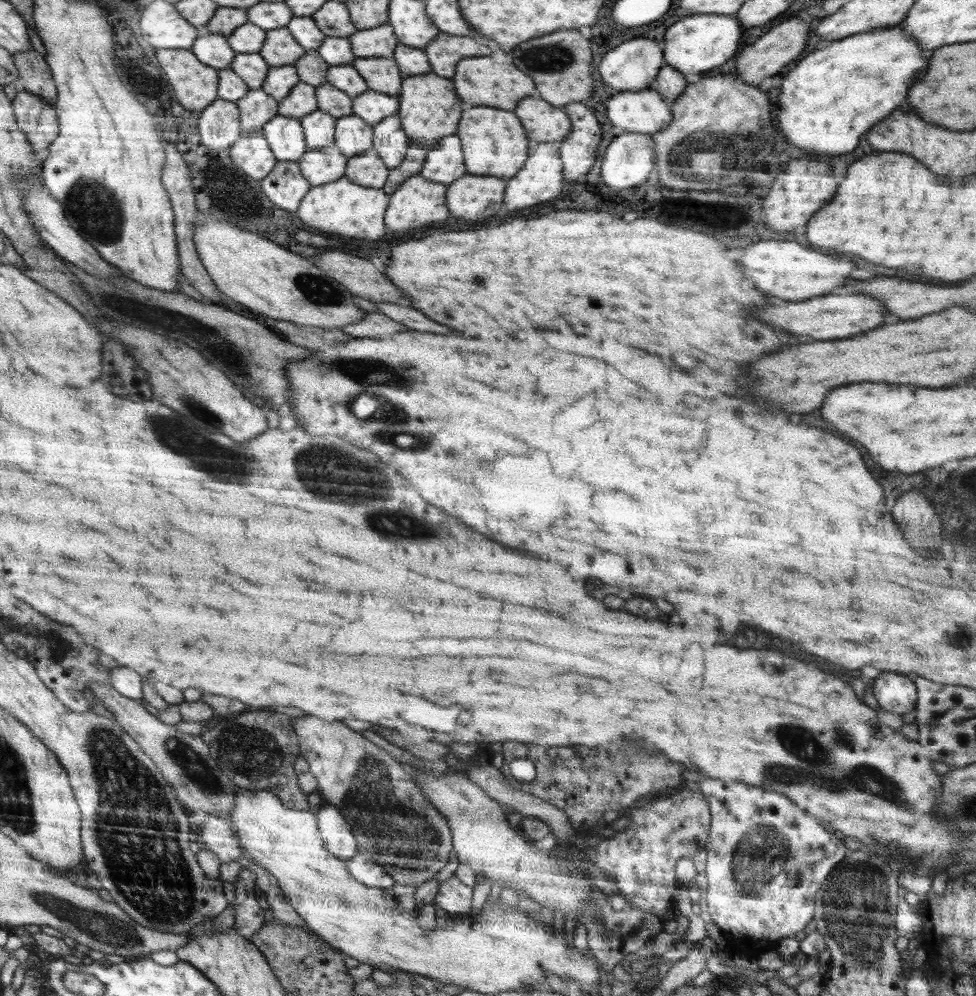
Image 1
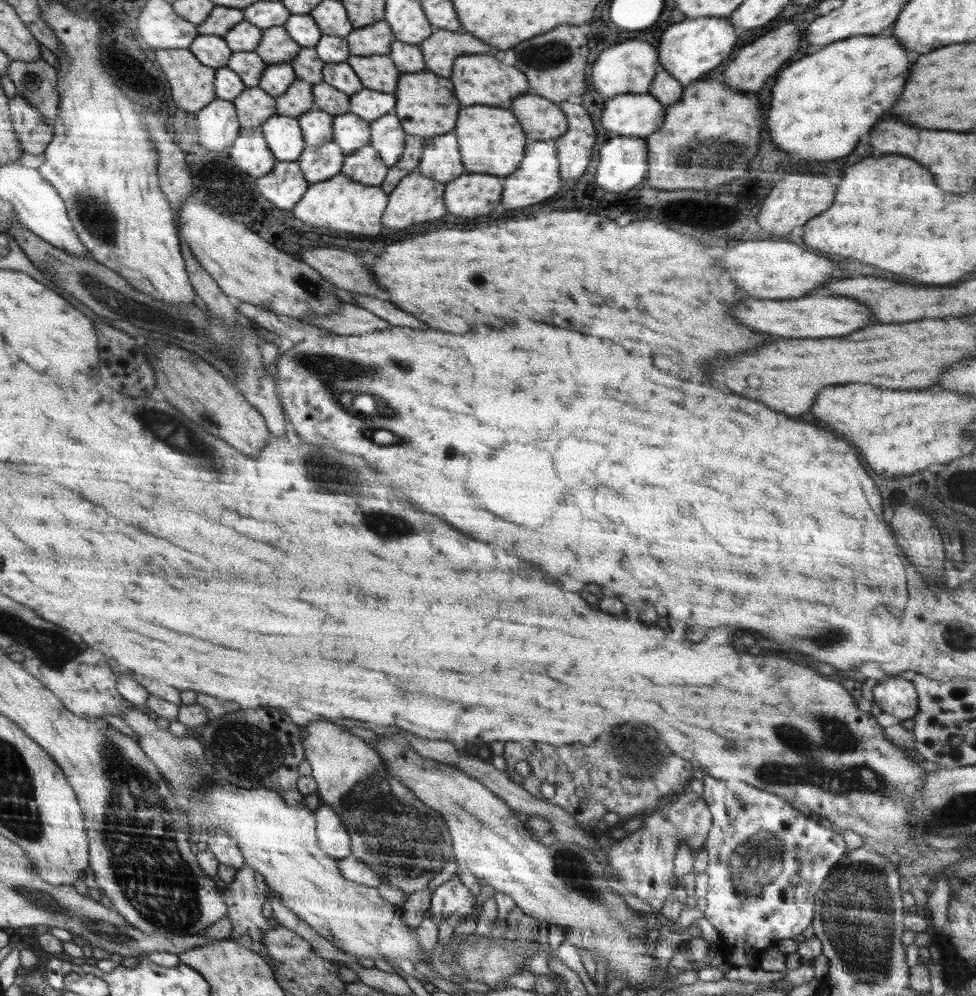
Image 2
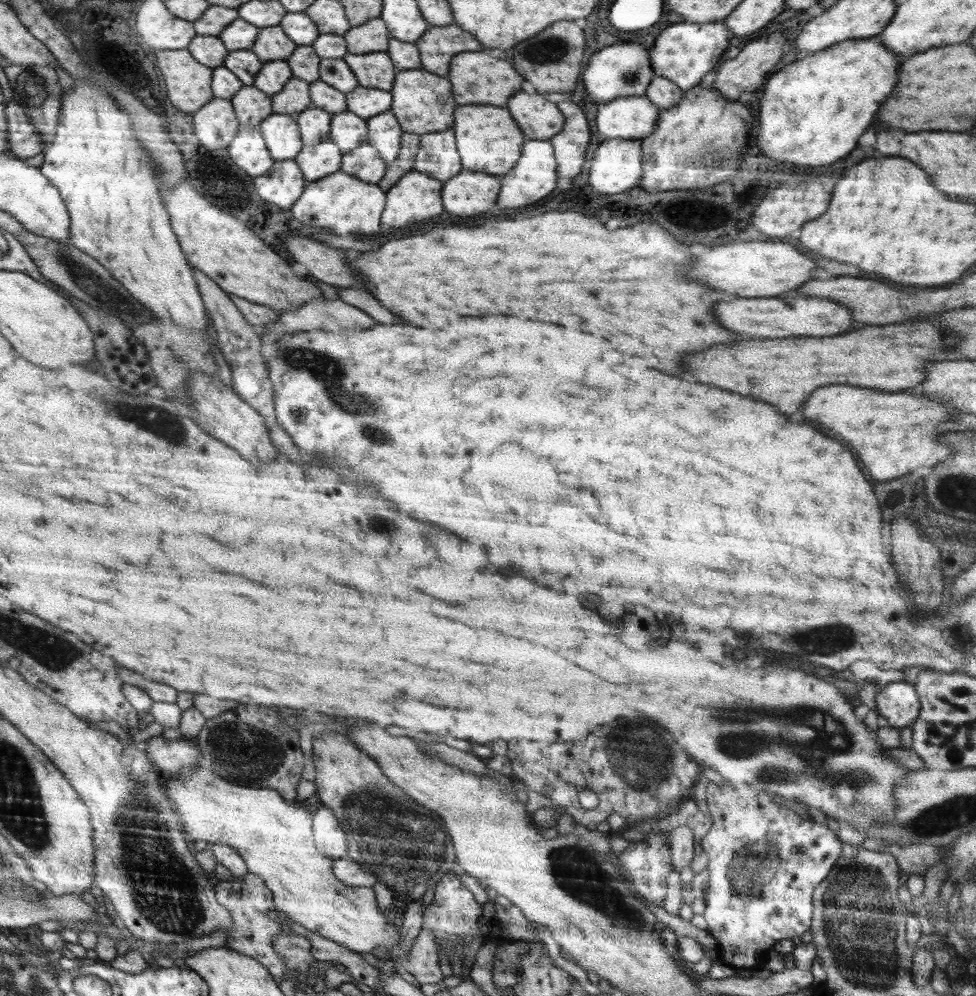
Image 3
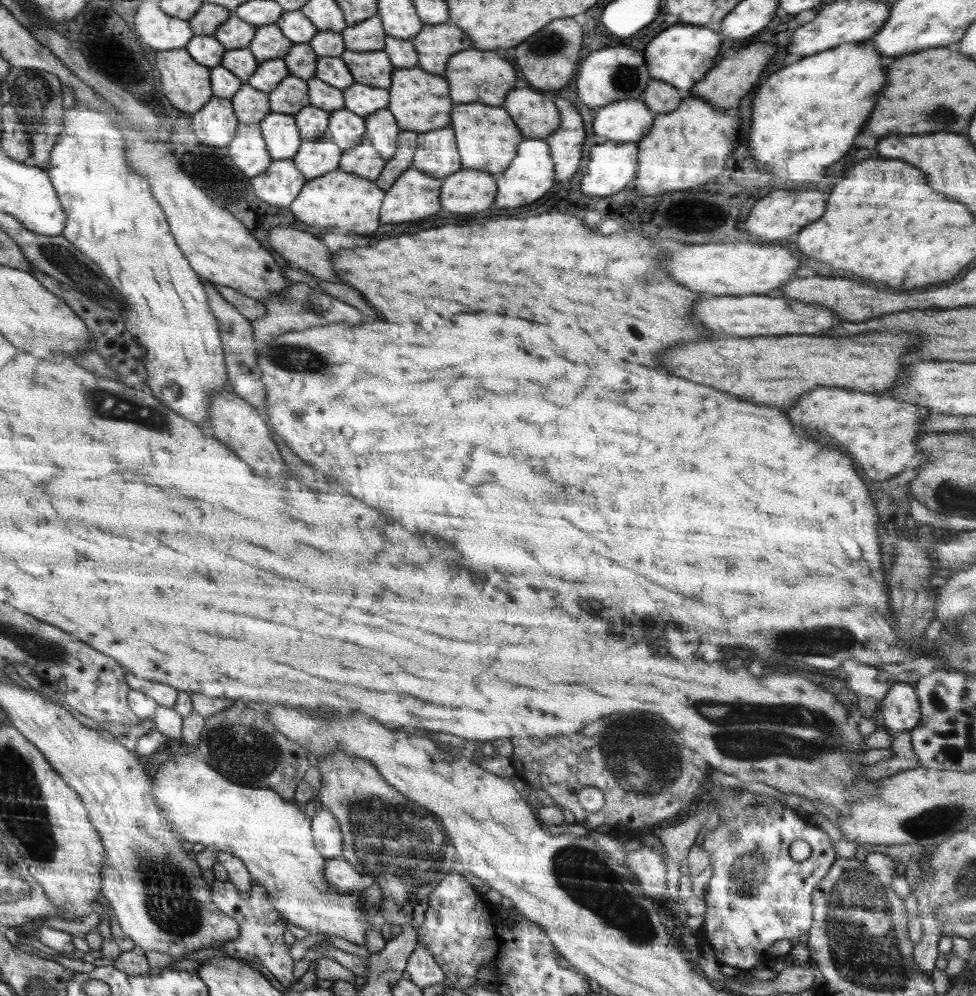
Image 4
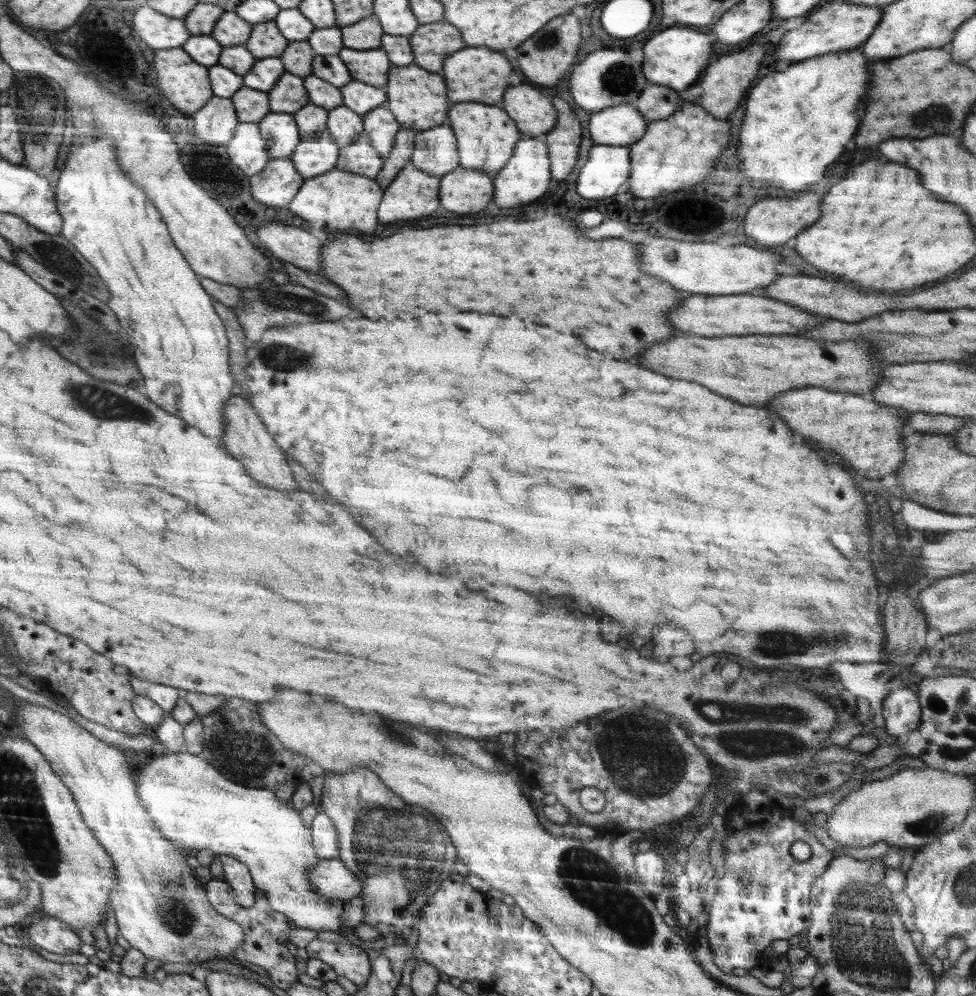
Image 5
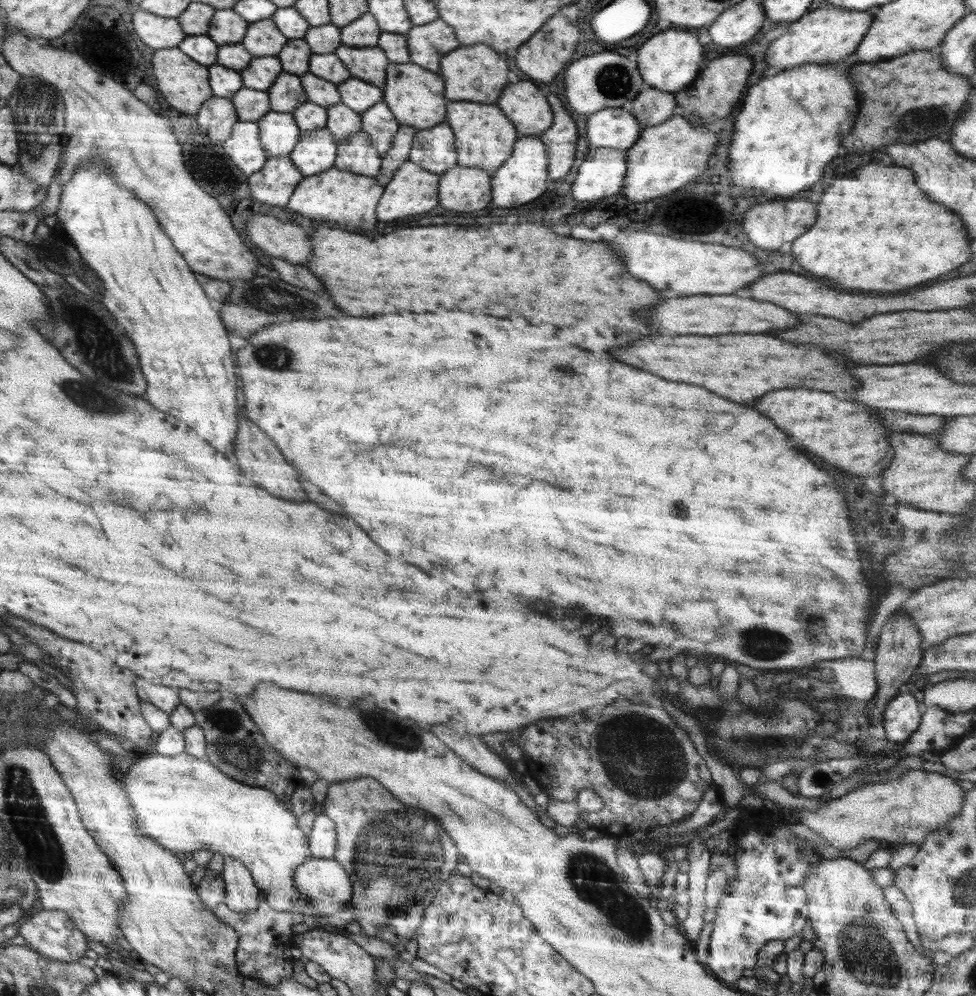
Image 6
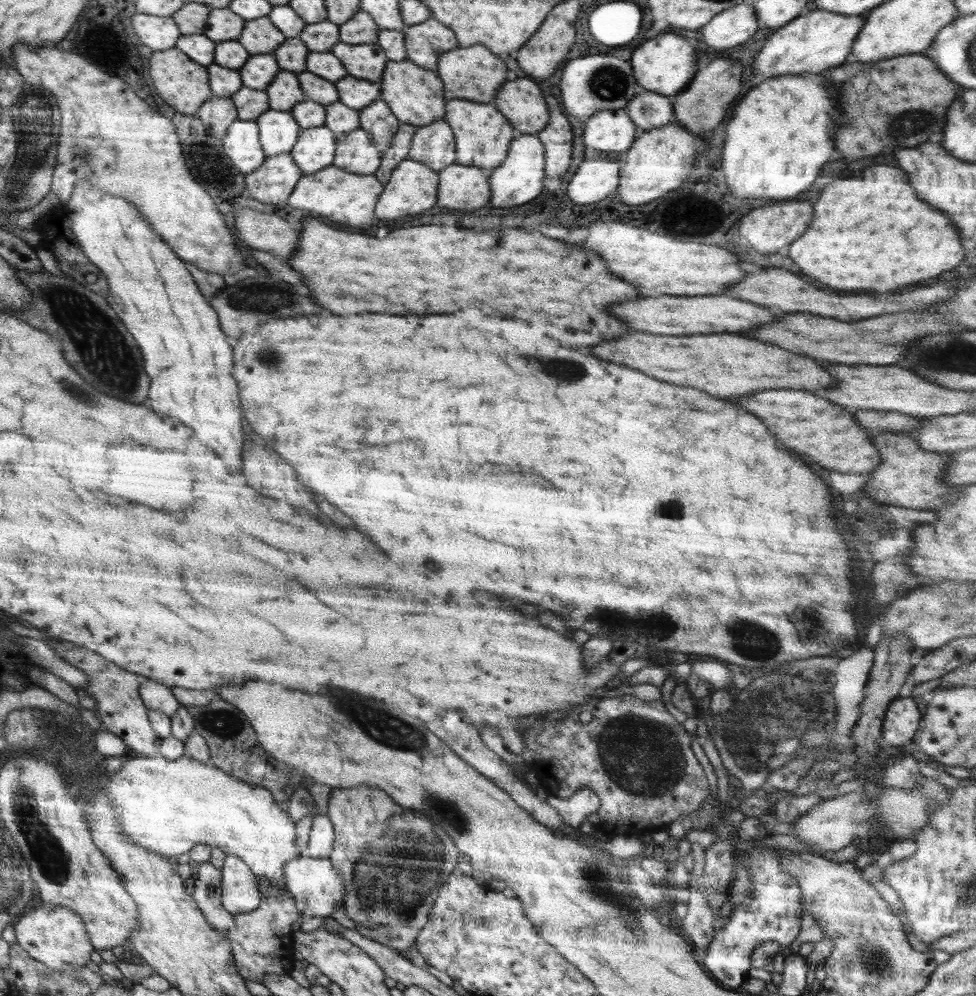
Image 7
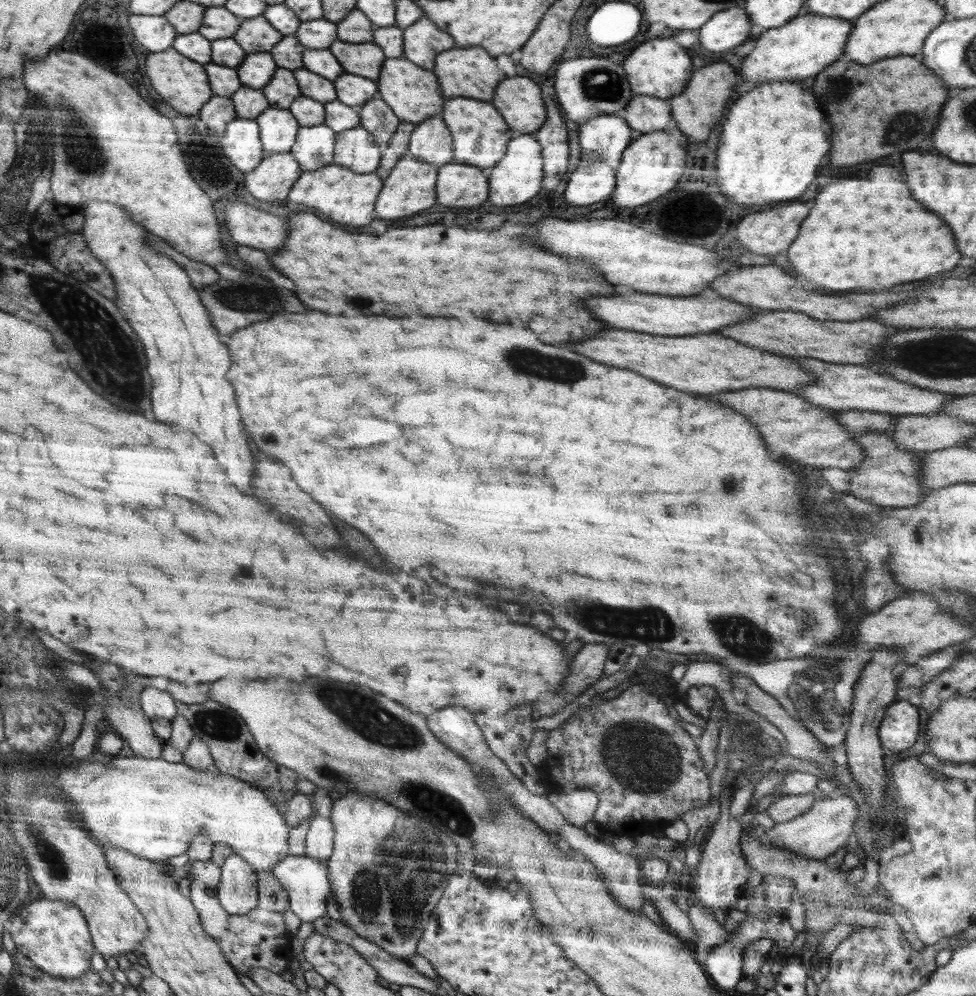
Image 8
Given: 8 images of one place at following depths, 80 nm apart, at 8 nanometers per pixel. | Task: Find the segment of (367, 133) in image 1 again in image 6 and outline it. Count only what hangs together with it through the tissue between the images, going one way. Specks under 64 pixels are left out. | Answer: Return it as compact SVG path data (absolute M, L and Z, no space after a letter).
M344 103L327 108L327 125L338 144L346 143L350 137L362 131L361 113L354 112Z

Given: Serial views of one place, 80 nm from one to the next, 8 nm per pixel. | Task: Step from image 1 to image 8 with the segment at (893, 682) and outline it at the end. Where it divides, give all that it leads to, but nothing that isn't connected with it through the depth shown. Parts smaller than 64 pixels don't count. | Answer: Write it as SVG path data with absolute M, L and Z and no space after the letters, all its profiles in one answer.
M895 700L888 708L879 728L881 746L892 753L910 748L920 735L921 710L911 700Z

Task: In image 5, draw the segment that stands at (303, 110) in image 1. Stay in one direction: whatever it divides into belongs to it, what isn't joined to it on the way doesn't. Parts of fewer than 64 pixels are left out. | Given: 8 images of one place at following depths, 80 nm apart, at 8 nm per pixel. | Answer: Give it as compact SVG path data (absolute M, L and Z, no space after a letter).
M285 71L269 90L270 112L295 113L309 103L302 77Z

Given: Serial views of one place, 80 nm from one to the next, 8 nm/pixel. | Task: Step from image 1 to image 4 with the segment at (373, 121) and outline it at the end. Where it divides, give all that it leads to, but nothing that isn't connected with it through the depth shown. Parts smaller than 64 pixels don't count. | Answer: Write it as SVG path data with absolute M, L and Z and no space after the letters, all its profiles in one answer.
M355 82L346 90L343 90L346 100L346 108L358 116L370 116L387 108L390 103L389 89L376 88L366 84Z

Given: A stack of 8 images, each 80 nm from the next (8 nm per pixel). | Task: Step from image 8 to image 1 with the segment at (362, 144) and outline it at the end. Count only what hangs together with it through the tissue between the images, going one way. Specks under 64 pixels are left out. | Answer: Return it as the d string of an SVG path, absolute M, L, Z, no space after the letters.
M374 148L347 159L346 178L356 184L382 189L387 181L389 168L378 157Z

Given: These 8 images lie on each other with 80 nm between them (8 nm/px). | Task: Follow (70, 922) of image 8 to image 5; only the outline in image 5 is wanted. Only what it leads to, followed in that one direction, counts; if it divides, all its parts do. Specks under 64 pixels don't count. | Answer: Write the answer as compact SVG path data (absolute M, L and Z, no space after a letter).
M42 913L30 921L28 938L48 952L74 954L79 952L82 941L73 929L63 920Z

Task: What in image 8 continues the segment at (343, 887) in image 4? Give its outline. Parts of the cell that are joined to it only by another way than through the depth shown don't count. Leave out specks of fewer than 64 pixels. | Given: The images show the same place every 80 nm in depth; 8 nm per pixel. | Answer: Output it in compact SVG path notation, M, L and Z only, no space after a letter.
M288 855L273 866L272 874L289 894L289 909L300 918L301 922L313 922L327 914L326 899L333 894L329 881L329 870L326 861L310 858L304 855Z

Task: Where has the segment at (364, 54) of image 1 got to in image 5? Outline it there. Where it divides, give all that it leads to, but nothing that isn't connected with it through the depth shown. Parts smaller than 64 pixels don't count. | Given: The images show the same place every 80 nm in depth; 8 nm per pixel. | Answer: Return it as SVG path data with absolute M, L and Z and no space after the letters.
M375 14L367 16L359 23L341 27L343 46L354 49L382 48L383 27Z

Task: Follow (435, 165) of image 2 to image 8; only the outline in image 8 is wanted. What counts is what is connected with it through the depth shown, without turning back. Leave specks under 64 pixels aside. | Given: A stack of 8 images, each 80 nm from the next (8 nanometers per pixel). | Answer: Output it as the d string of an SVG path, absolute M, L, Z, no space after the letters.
M432 116L416 125L410 137L409 156L414 156L428 164L435 164L436 168L444 167L452 160L452 138L448 126L442 120L442 116Z

